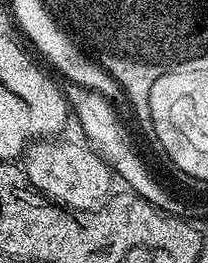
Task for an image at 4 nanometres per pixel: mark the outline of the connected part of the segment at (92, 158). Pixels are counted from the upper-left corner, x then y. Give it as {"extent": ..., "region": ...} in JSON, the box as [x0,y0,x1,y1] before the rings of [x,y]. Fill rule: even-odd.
{"extent":[23,139,113,212],"region":[[[39,139],[32,142],[23,153],[28,184],[48,200],[76,212],[90,212],[104,204],[111,191],[113,174],[89,146],[82,142]]]}

